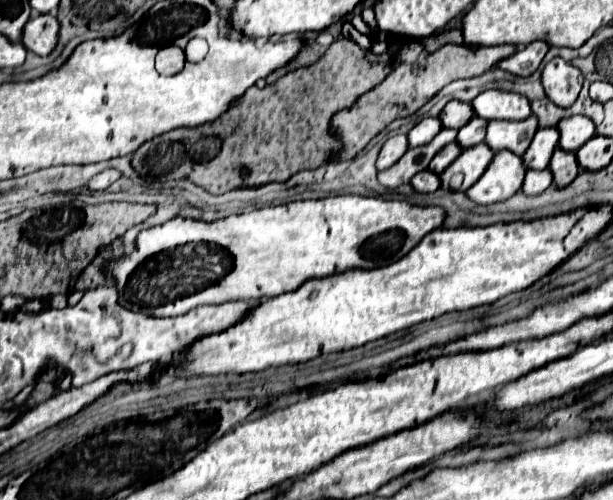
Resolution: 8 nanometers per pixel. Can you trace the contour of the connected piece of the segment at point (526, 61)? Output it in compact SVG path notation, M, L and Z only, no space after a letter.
M534 41L534 43L526 45L524 49L518 49L514 55L498 61L494 65L494 69L502 69L502 71L508 71L512 75L528 77L538 69L546 51L548 51L548 45L544 41Z

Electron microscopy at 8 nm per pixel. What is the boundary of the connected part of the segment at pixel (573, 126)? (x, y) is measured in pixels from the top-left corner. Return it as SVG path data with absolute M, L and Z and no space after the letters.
M574 115L568 119L558 121L558 131L560 131L560 149L576 153L588 139L594 137L594 123L588 117Z

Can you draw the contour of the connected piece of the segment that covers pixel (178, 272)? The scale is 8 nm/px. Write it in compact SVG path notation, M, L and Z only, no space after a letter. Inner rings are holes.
M360 195L290 201L284 205L262 207L216 221L174 217L162 225L144 229L136 239L134 251L130 255L108 261L106 273L114 279L120 303L126 303L126 309L134 313L150 313L154 317L176 317L200 305L274 297L278 293L298 289L298 285L310 277L328 277L348 269L374 269L390 265L416 247L426 233L438 229L442 221L442 207L418 207L410 205L408 201L384 201ZM226 255L230 257L228 273Z

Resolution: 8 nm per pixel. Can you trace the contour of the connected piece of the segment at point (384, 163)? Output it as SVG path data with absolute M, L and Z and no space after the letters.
M394 135L394 137L390 137L390 139L384 143L384 147L382 147L380 155L378 155L378 161L376 161L378 171L388 169L390 165L394 165L394 163L406 153L406 149L408 149L408 139L406 139L406 135Z

